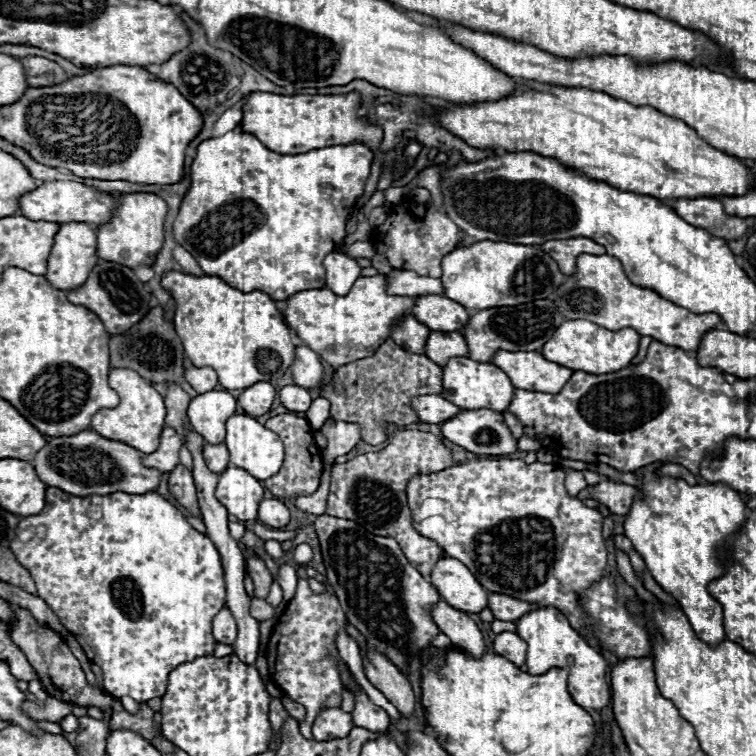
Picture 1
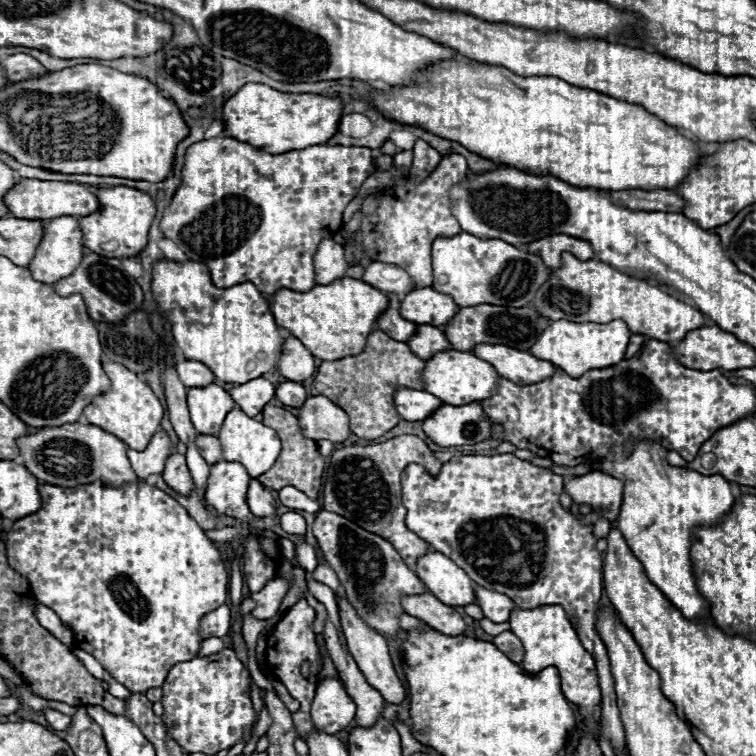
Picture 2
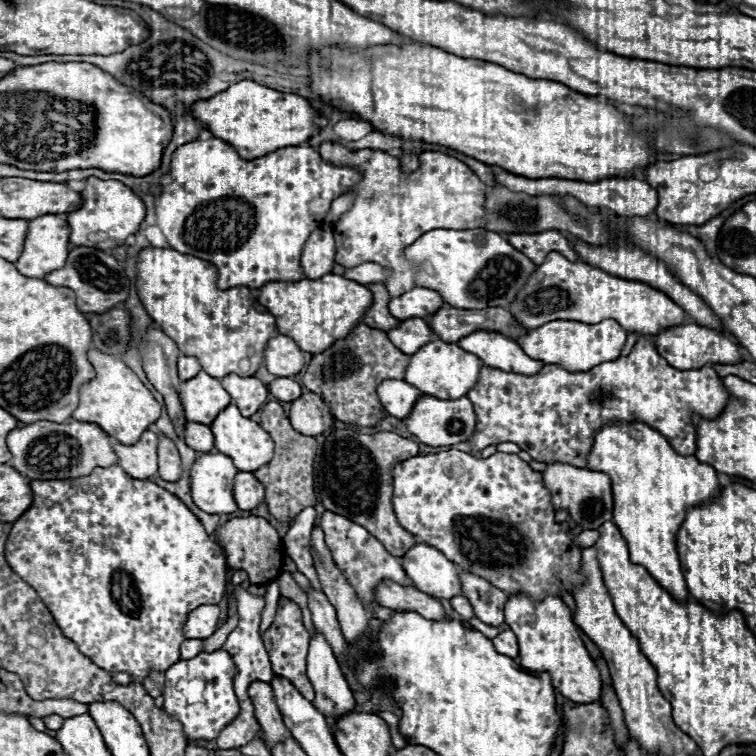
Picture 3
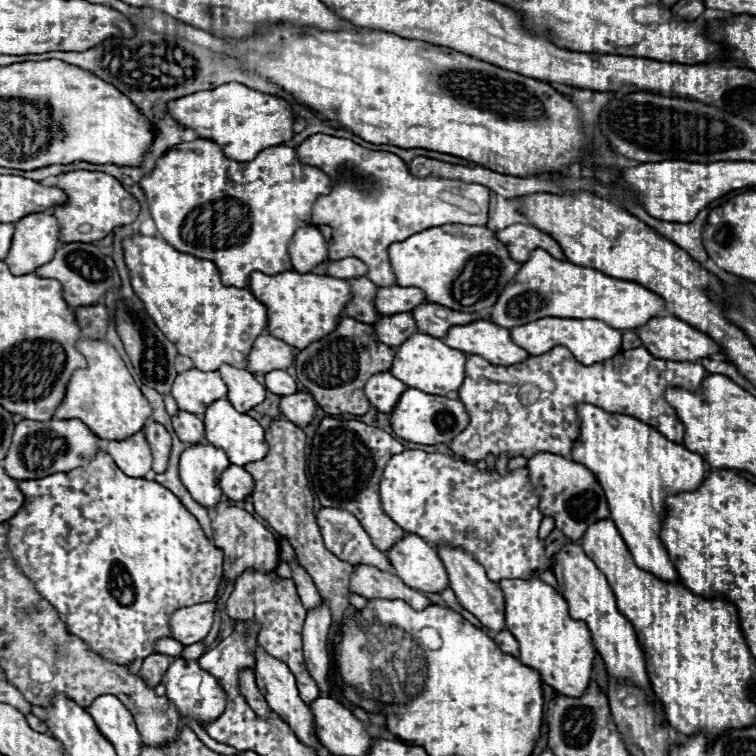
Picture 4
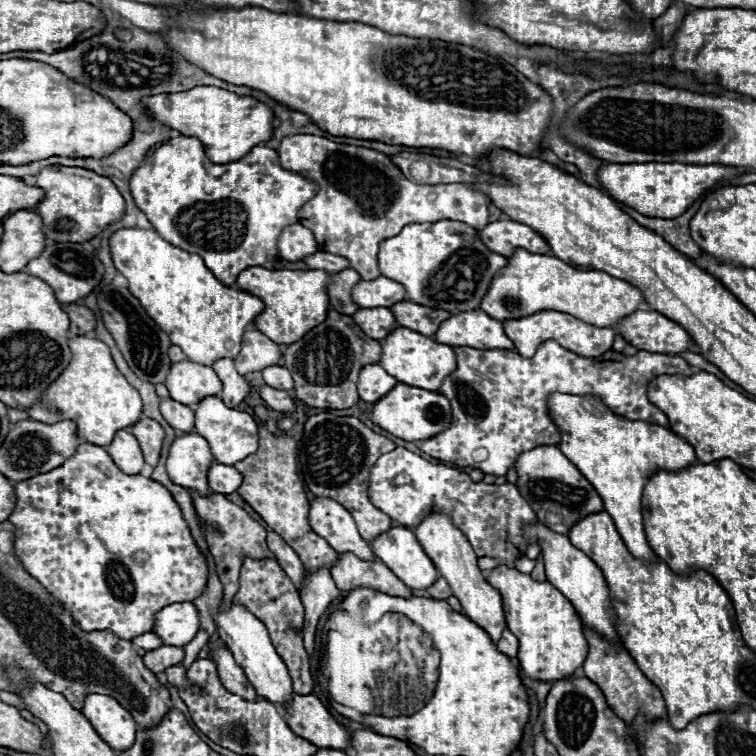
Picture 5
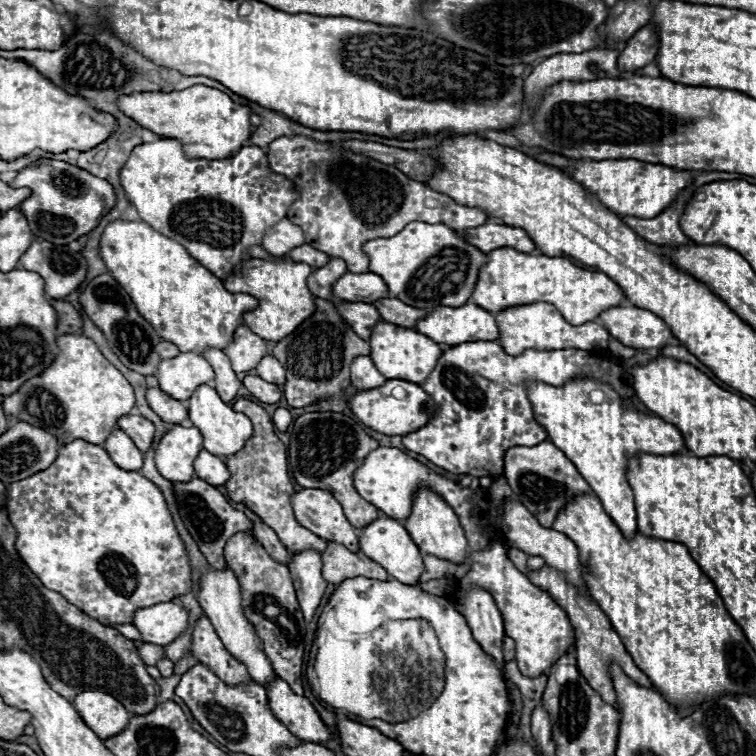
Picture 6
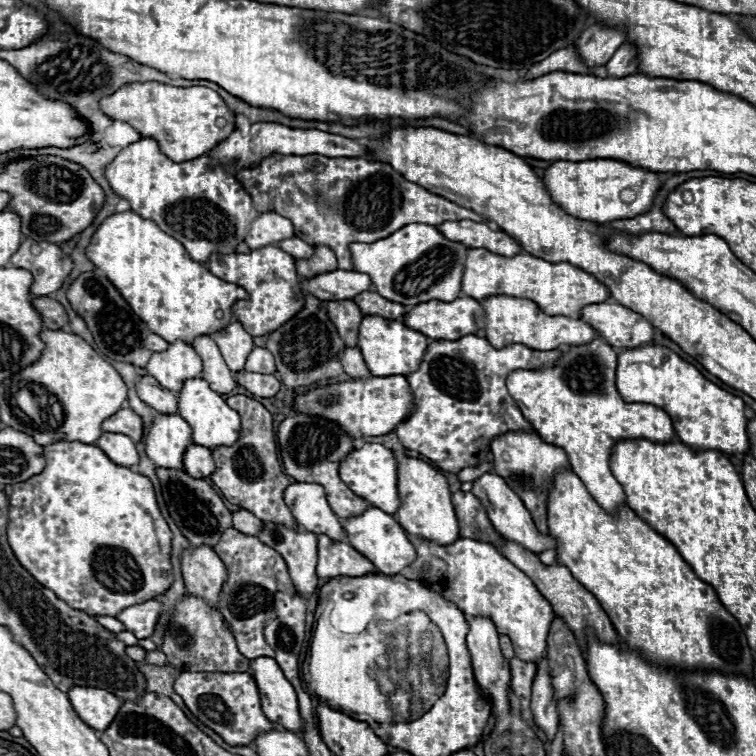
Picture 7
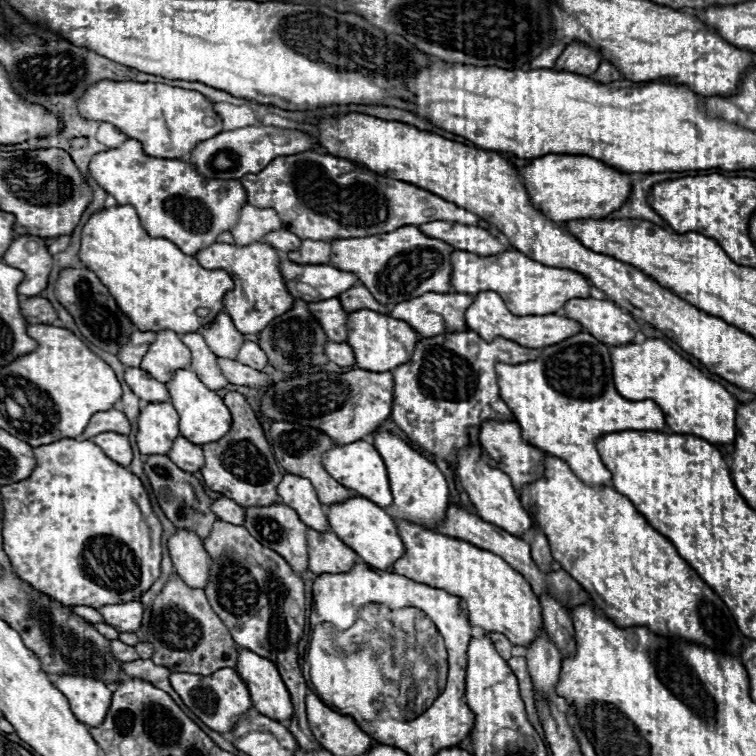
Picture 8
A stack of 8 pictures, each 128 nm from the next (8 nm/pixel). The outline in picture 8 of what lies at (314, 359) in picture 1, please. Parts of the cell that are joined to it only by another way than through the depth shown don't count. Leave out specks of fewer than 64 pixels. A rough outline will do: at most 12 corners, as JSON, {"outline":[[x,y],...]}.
{"outline":[[228,314],[198,330],[220,358],[236,358],[244,336]]}

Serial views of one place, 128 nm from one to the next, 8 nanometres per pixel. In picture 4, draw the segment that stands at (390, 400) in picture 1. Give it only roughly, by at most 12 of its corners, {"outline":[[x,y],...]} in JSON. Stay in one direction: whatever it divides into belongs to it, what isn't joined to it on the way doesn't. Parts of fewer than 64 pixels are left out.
{"outline":[[340,318],[300,350],[298,382],[328,414],[368,412],[392,366],[370,324]]}

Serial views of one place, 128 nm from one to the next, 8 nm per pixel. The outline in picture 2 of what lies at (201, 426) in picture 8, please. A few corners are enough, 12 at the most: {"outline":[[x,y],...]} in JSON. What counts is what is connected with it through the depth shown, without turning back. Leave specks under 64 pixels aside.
{"outline":[[232,408],[218,432],[222,456],[250,478],[272,468],[280,438]]}

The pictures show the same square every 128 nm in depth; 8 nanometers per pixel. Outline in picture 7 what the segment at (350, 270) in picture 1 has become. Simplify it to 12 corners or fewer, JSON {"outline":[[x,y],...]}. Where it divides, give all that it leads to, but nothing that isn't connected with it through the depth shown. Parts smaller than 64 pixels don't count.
{"outline":[[276,212],[252,220],[244,242],[258,250],[292,238],[292,222]]}

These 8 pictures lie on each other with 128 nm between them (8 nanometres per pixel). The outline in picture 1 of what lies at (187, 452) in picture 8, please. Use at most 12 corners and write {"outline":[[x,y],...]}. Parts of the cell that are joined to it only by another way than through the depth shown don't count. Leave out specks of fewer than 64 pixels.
{"outline":[[276,498],[258,504],[258,520],[272,528],[290,522],[288,508]]}

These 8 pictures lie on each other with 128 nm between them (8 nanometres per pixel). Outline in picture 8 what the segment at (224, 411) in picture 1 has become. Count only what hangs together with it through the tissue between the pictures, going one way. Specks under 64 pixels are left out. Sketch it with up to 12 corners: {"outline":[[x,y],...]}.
{"outline":[[160,330],[140,368],[158,382],[190,368],[176,332]]}

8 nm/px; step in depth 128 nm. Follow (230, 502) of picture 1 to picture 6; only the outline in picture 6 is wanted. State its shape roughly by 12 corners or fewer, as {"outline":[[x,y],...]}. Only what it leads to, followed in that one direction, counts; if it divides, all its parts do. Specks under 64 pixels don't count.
{"outline":[[174,424],[158,442],[154,462],[172,482],[194,478],[200,432]]}

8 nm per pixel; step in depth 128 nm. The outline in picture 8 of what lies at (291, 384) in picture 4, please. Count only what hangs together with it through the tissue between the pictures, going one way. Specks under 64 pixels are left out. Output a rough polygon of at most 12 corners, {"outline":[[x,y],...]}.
{"outline":[[250,340],[240,346],[238,360],[254,370],[268,362],[266,354]]}

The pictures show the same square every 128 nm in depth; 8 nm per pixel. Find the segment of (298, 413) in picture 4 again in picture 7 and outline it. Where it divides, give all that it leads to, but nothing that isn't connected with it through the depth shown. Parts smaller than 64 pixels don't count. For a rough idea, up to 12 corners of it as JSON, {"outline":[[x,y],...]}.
{"outline":[[234,372],[236,384],[260,398],[280,390],[274,374]]}

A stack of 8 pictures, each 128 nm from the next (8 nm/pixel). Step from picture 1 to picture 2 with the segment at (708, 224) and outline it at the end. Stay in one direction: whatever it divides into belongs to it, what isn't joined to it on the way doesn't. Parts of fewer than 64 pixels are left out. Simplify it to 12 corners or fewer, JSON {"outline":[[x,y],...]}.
{"outline":[[606,190],[630,210],[682,212],[672,190]]}

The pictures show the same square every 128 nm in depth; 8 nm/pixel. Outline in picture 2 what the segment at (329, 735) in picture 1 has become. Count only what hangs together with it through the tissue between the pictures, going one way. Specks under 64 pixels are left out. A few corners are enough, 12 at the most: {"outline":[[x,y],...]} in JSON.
{"outline":[[318,680],[312,722],[336,734],[350,726],[356,704],[342,680]]}

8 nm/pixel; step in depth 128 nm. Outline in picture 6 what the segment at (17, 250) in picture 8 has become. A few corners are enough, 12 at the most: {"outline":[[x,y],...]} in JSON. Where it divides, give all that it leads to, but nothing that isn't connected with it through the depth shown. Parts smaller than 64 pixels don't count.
{"outline":[[32,242],[20,268],[44,278],[50,298],[64,298],[88,264],[64,244]]}

